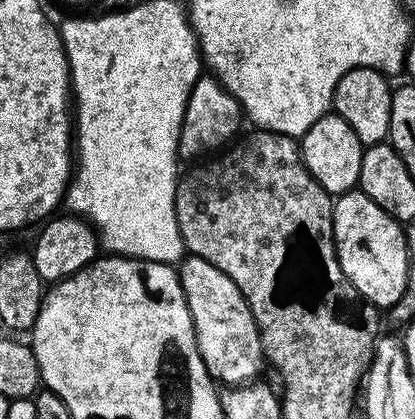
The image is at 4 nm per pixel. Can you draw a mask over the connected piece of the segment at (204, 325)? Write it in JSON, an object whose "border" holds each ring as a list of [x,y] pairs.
{"border":[[[185,256],[179,262],[178,272],[186,303],[196,332],[198,351],[208,368],[208,374],[217,383],[243,385],[261,376],[260,361],[265,360],[264,348],[254,315],[238,287],[218,267],[201,257]]]}

